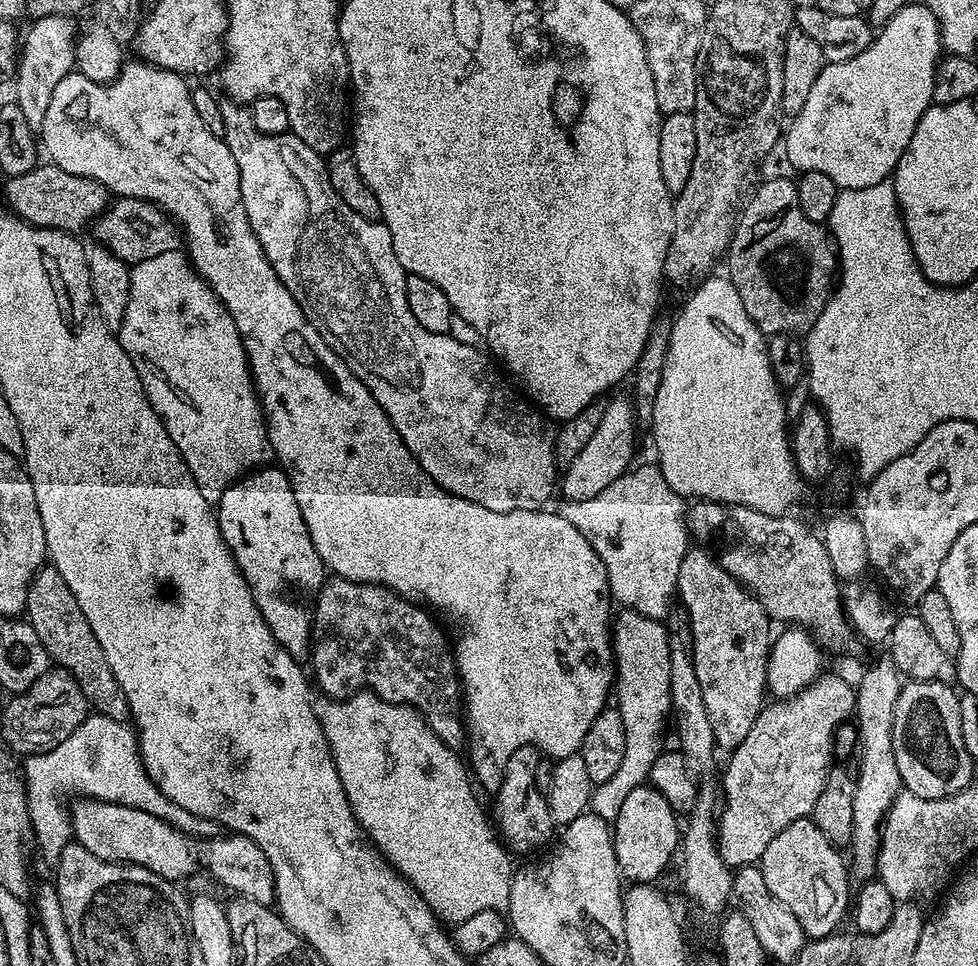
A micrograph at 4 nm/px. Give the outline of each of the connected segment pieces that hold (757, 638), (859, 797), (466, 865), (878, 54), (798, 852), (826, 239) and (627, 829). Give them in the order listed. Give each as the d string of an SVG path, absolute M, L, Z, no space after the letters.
M696 546L689 547L682 558L676 583L678 600L682 610L688 616L688 625L692 631L692 665L698 682L702 685L702 698L706 701L706 714L710 718L712 733L716 739L717 749L731 750L736 748L750 734L754 718L766 707L766 685L769 649L773 644L773 625L768 619L766 610L757 602L747 588L741 586L728 571L721 566L719 559Z
M883 658L877 664L872 664L864 672L860 684L855 685L856 732L860 735L860 773L855 773L856 793L854 794L854 830L852 831L852 860L850 856L850 868L863 878L872 878L877 875L876 859L880 853L880 837L884 826L884 819L888 817L888 811L902 791L900 775L898 774L898 762L894 762L894 706L898 706L898 694L902 687L902 677L899 670L894 666L891 658Z
M361 690L349 696L346 700L328 698L323 702L324 705L321 703L317 707L316 717L319 718L321 726L324 727L326 742L332 751L334 766L338 770L338 778L342 778L342 790L346 790L346 798L350 802L352 812L358 818L361 826L364 827L368 837L372 839L373 844L380 849L380 853L391 862L392 867L409 884L414 886L414 890L418 890L418 894L430 906L432 913L448 926L466 922L468 918L481 913L482 910L507 913L514 871L514 863L512 864L511 860L513 857L510 855L509 849L502 843L485 805L484 808L480 805L480 800L476 797L477 789L474 787L473 781L469 779L469 769L461 757L461 761L456 757L459 756L457 751L450 746L446 746L446 742L442 742L442 738L438 738L438 734L434 734L434 730L425 722L423 716L416 709L409 708L407 704L391 704L389 700L383 700L381 696L376 696L373 692L367 690Z
M910 2L902 10L898 10L898 14L894 14L894 18L890 18L890 22L883 25L875 33L872 45L866 50L862 50L862 54L858 54L858 58L850 58L846 62L838 62L837 64L825 63L822 74L818 74L818 79L814 81L814 87L810 89L810 95L806 98L802 110L798 110L798 114L791 117L789 124L792 125L789 128L787 125L782 136L782 149L784 148L785 154L788 155L789 162L797 168L797 173L817 172L818 174L826 174L826 178L830 178L830 182L834 182L837 189L840 190L846 188L862 190L862 186L878 186L878 182L889 179L895 173L906 146L910 146L910 138L914 138L914 128L918 126L922 114L933 105L932 91L934 90L936 66L941 59L942 45L939 21L936 20L935 14L921 2Z
M805 818L798 822L790 822L790 826L786 826L786 830L782 830L782 834L770 841L770 846L766 846L766 854L762 854L762 858L758 861L758 866L762 870L762 878L766 878L766 887L770 889L770 894L774 894L774 898L778 898L778 902L782 902L782 906L786 906L786 910L790 910L790 914L794 914L794 918L798 918L798 922L802 922L802 930L805 937L820 940L823 936L831 936L837 931L836 928L840 924L840 919L845 919L846 913L850 908L850 896L848 900L848 876L850 877L850 868L840 857L841 849L830 842L830 838L826 838L826 834L822 834L822 830L818 830L818 826L811 818Z
M791 179L766 181L746 204L747 200L728 243L726 275L738 290L746 314L765 337L807 334L832 296L838 276L838 253L829 229L802 214Z
M647 783L630 791L614 823L611 825L614 854L620 875L632 884L652 884L668 868L672 855L682 844L682 824L678 814L657 788Z

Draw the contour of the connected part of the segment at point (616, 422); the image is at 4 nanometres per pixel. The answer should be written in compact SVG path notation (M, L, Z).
M613 395L612 401L604 404L602 422L598 422L598 430L582 446L582 450L576 457L567 461L565 470L562 472L562 488L564 484L563 499L585 500L594 498L594 494L602 494L610 482L617 480L623 472L633 467L632 455L636 452L636 409L633 401L624 396Z

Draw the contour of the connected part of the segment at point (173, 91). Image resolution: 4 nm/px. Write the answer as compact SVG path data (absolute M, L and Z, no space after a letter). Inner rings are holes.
M125 63L120 73L109 84L90 82L90 78L86 78L79 70L73 70L66 78L62 78L62 82L58 82L54 90L54 98L50 98L46 118L38 130L38 140L43 151L47 155L49 152L52 155L49 156L51 163L66 170L66 174L94 178L102 182L102 186L106 186L109 193L117 197L133 196L139 200L150 200L176 221L182 233L183 243L186 245L186 255L192 261L193 268L211 286L212 293L226 306L230 318L234 318L238 326L238 334L248 355L248 370L252 374L256 394L260 397L260 407L264 409L271 455L274 460L276 456L275 463L288 475L288 481L294 490L294 498L298 498L298 510L302 510L306 530L310 530L310 542L314 542L314 550L318 550L325 569L339 579L353 580L359 584L380 584L383 588L396 592L404 600L411 600L413 604L427 606L429 609L437 608L442 615L448 616L449 622L456 627L454 655L456 671L460 673L460 687L464 701L462 715L466 721L466 753L468 752L466 760L475 783L481 789L484 787L495 790L500 785L500 775L506 774L506 762L510 759L510 754L514 754L514 750L527 744L548 758L577 755L586 738L586 730L590 730L594 718L598 718L598 714L604 711L614 688L613 642L610 631L614 619L614 601L610 582L606 578L606 566L602 566L602 558L598 558L594 546L590 546L582 530L578 530L578 526L562 518L559 511L495 512L486 510L486 506L478 506L478 502L466 502L466 498L458 498L432 483L414 458L414 454L410 454L406 442L402 442L398 430L394 430L382 406L378 406L374 394L347 368L346 362L327 345L322 335L318 334L318 330L307 320L306 314L299 308L293 295L279 280L274 267L267 261L243 206L238 162L234 162L230 146L226 146L221 137L210 134L198 110L194 110L192 88L184 81L187 79L181 73L155 68L153 64L135 63Z

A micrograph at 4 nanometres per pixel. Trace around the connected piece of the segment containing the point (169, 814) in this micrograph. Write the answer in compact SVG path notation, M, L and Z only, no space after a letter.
M89 714L82 726L78 726L70 738L54 746L54 750L23 757L22 775L34 840L40 843L40 852L49 862L59 860L62 850L73 839L70 808L67 803L64 805L67 796L134 806L138 810L146 810L146 814L154 814L154 818L174 825L193 838L211 838L218 832L214 821L203 820L190 814L190 810L182 810L182 806L162 794L159 783L144 768L137 733L123 720Z

